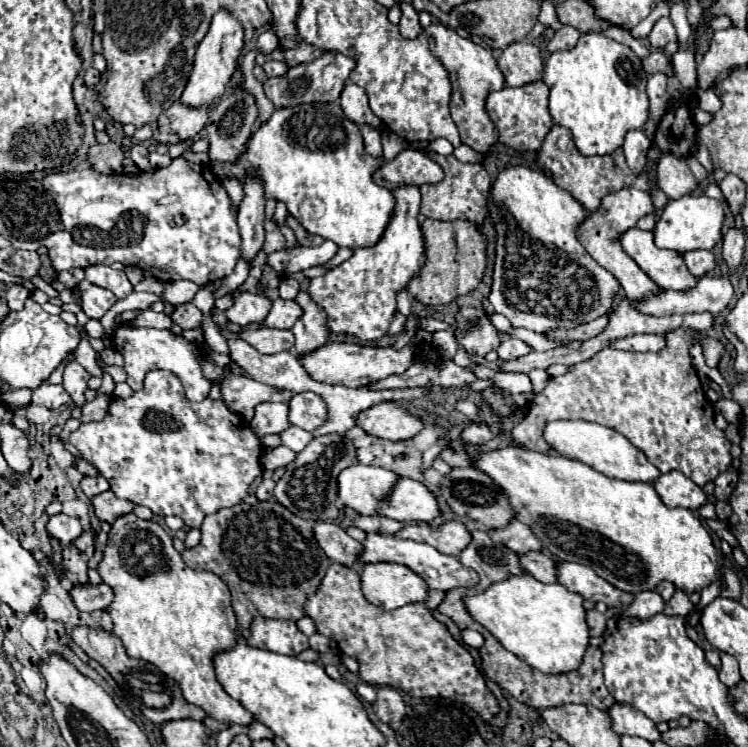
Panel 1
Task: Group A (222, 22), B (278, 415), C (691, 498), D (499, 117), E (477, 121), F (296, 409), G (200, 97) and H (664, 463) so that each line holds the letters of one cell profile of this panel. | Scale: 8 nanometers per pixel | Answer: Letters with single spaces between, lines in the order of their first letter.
A G
B
C
D
E
F
H

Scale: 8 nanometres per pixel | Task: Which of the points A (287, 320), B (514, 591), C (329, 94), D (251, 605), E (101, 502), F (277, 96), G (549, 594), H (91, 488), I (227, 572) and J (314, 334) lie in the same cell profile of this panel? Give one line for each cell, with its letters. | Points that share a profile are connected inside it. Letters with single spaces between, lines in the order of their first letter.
A
B G
C F
D I
E
H
J

